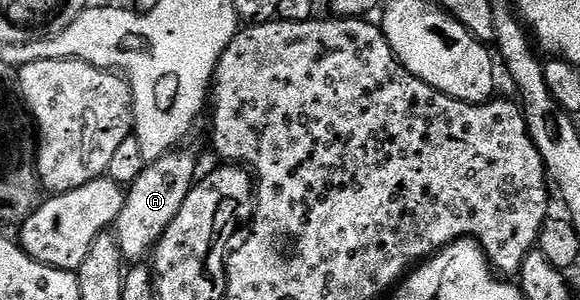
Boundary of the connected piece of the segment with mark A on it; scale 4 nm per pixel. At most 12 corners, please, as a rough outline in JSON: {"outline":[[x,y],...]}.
{"outline":[[167,151],[127,188],[114,234],[143,260],[197,182],[196,155]]}

